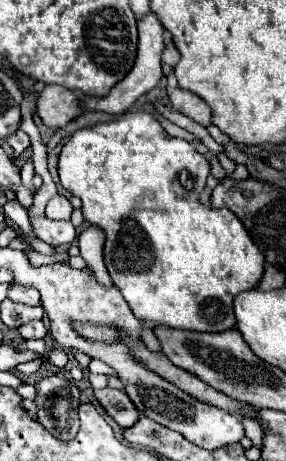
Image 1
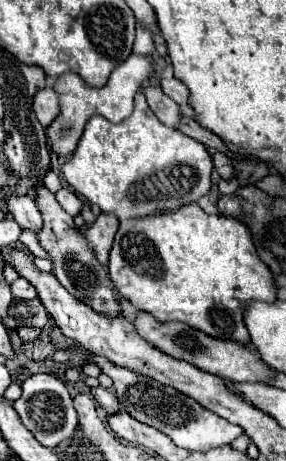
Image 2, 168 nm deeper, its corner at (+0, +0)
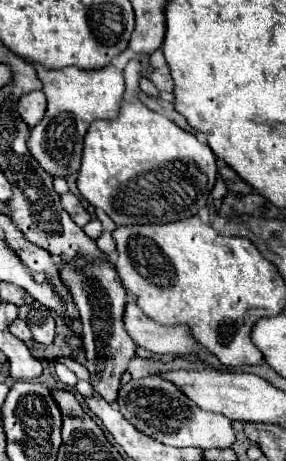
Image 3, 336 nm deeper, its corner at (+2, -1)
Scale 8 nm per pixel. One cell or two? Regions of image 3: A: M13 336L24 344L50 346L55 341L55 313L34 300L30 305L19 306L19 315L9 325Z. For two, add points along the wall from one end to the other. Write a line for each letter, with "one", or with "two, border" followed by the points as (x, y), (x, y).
A: two, border (18, 318), (27, 325), (33, 342)

